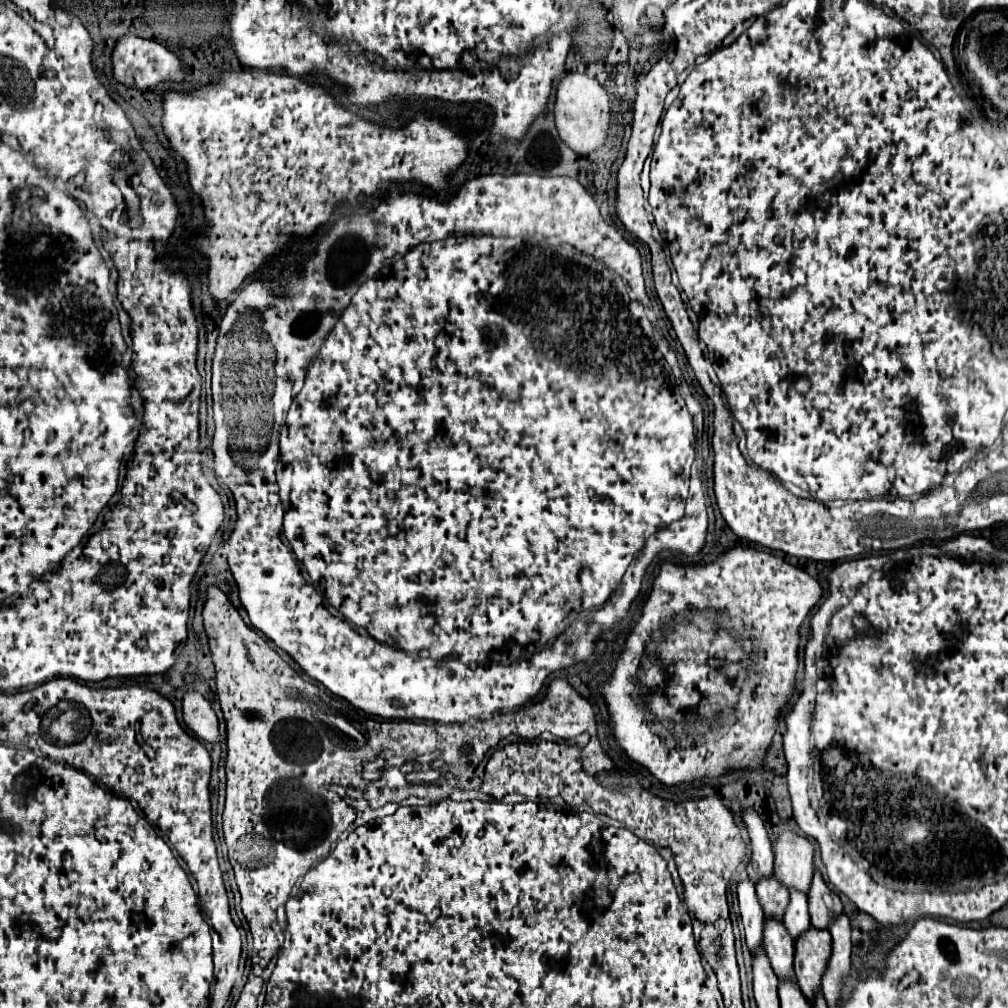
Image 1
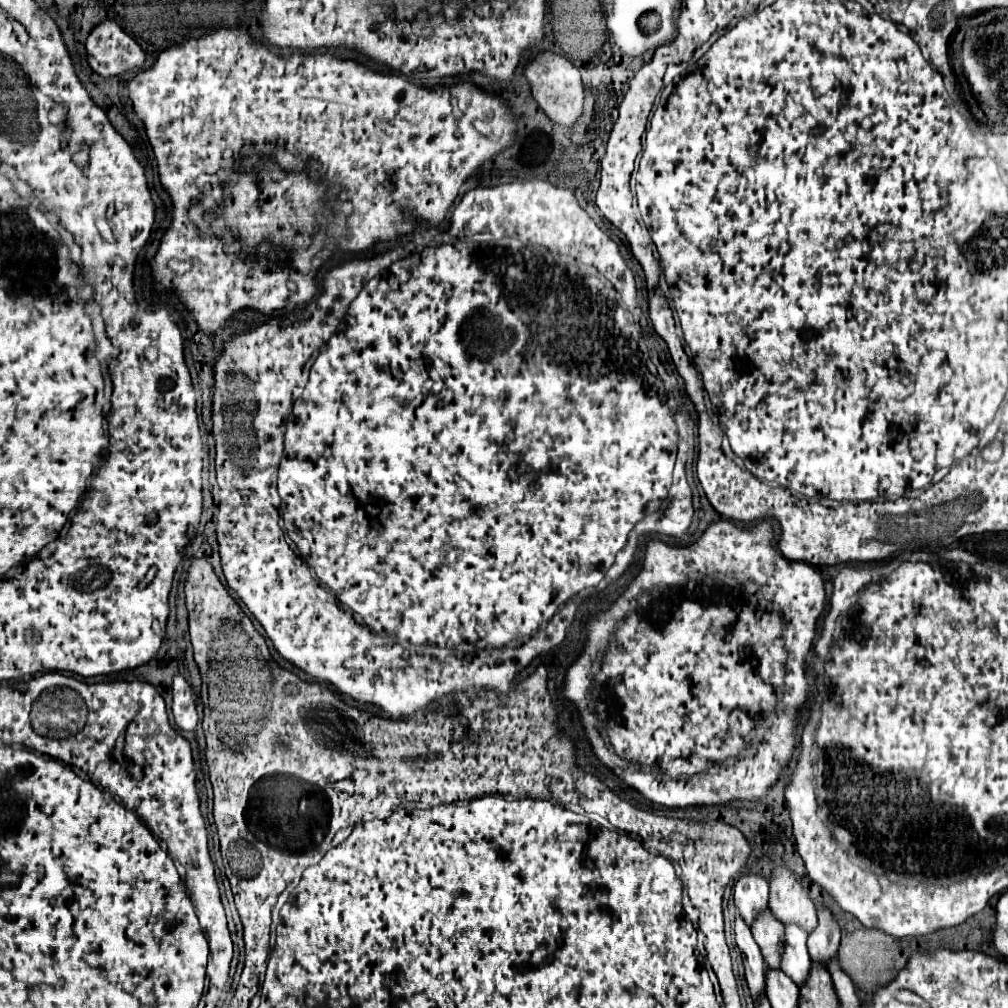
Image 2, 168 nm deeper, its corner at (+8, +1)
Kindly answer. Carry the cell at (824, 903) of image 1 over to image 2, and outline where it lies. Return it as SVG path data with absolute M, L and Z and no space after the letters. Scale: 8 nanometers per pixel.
M824 907L818 909L818 927L808 935L808 951L812 963L822 967L830 965L830 959L836 957L840 943L840 929L832 919L832 913Z

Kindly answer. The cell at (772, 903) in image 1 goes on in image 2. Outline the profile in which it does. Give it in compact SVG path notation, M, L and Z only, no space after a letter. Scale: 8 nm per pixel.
M764 911L756 917L756 921L752 925L752 935L764 955L766 965L770 969L780 969L784 925L778 919L774 919L772 911Z

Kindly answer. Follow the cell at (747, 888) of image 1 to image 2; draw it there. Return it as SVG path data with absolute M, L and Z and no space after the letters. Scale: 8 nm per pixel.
M736 917L736 945L742 953L744 959L744 969L746 969L746 983L752 993L752 999L758 999L766 993L766 963L760 953L760 947L756 945L750 927L742 921L742 917Z

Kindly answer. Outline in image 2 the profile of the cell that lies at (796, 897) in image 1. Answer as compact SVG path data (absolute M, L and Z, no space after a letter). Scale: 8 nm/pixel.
M786 925L786 945L782 955L782 971L794 979L798 987L802 987L810 975L810 955L806 947L806 933L796 925Z

